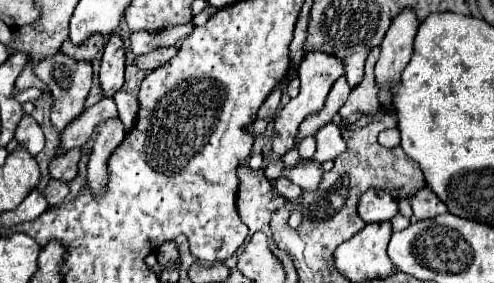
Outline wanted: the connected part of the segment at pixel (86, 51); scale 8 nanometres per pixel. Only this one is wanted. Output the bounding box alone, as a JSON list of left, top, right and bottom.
[60,34,104,62]

